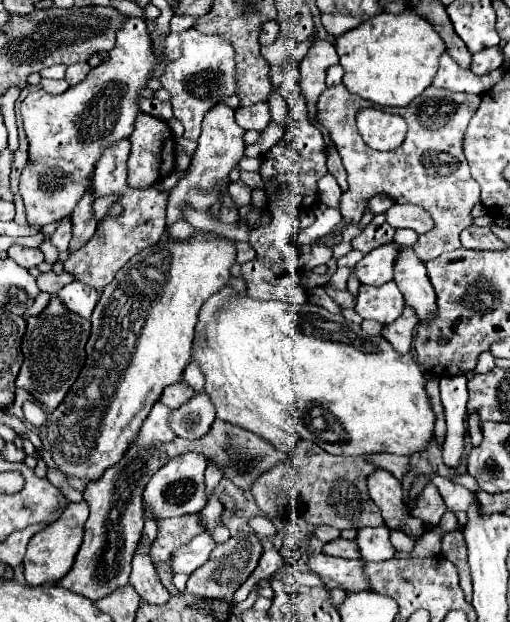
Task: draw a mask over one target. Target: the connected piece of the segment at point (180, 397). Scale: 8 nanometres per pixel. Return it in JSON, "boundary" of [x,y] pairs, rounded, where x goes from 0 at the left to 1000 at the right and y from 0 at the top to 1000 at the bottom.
{"boundary":[[[349,613],[349,616],[341,616],[341,619],[333,619],[333,622],[325,622],[325,625],[318,629],[314,648],[322,648],[322,651],[333,654],[333,658],[349,658],[349,654],[357,654],[373,638],[380,638],[380,625],[369,622],[361,613]]]}

